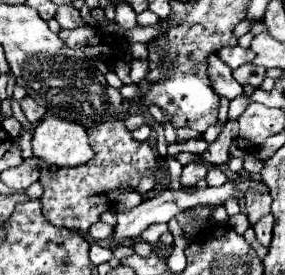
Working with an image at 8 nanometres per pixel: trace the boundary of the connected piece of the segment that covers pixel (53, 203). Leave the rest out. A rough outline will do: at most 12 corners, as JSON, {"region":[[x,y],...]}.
{"region":[[121,118],[89,128],[95,156],[39,170],[43,214],[87,232],[159,172]]}

